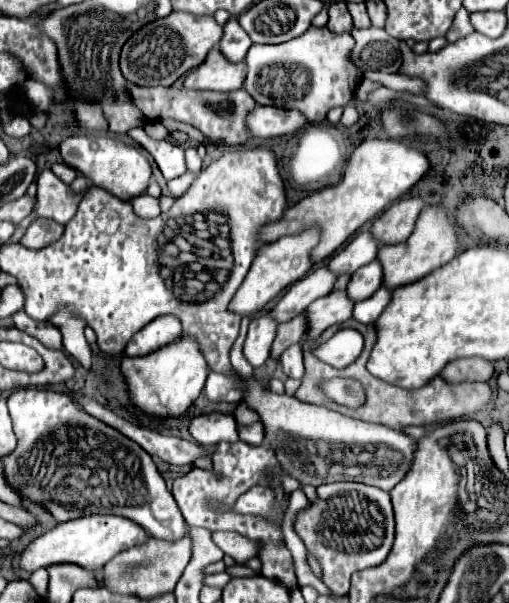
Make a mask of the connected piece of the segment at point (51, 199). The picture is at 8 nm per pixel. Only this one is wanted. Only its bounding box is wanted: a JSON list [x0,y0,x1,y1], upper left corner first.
[21,170,85,232]

